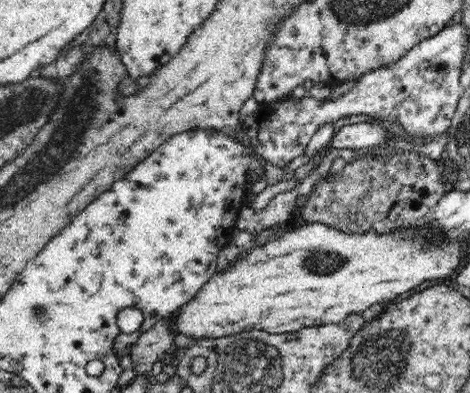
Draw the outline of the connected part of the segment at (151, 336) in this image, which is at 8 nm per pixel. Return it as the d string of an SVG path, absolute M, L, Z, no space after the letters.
M166 318L138 336L136 344L130 350L134 376L150 372L154 363L168 352L176 335L172 328L173 320Z

